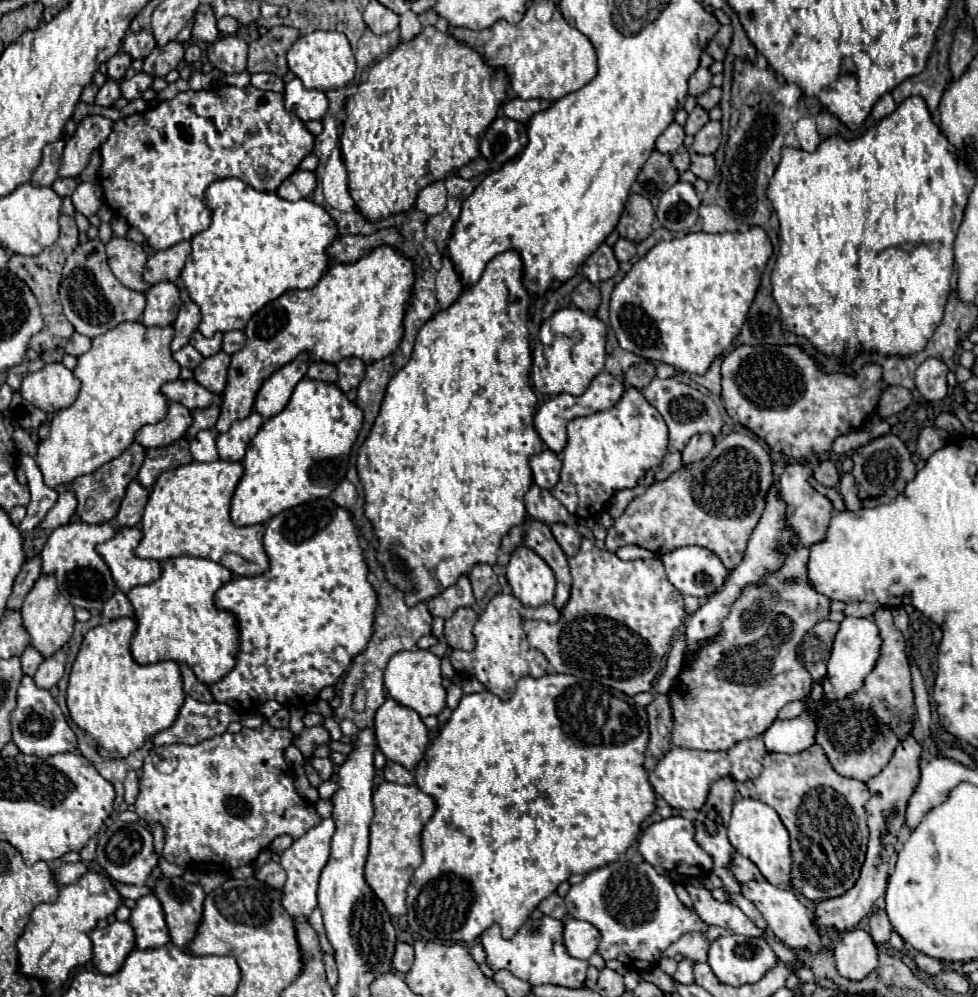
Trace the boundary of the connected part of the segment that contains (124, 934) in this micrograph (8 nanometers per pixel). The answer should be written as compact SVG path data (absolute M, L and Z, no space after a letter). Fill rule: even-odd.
M112 922L106 928L90 932L94 946L92 964L102 974L116 974L126 960L126 954L134 950L134 930L128 922Z

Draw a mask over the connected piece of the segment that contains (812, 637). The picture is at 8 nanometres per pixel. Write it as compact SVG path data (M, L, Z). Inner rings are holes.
M822 620L802 638L798 656L814 680L822 680L826 676L826 662L830 658L830 650L838 626L840 626L838 622Z

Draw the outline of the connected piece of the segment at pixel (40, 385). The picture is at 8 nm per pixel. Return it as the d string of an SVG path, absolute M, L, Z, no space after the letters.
M46 364L42 370L28 374L22 380L20 394L32 406L44 412L58 412L70 406L80 390L80 382L64 364Z

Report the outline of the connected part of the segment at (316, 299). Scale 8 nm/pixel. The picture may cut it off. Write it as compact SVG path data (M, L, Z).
M380 246L372 250L368 256L360 258L356 264L332 264L314 288L290 290L280 298L272 300L270 304L266 304L246 324L244 348L232 354L226 390L222 392L222 406L220 406L220 418L216 422L216 430L226 432L234 420L246 418L254 408L254 400L260 386L274 372L278 372L284 364L292 362L300 354L308 354L310 362L326 362L326 364L338 364L342 358L350 358L350 356L360 358L364 364L372 364L376 360L388 358L396 350L404 332L402 318L408 306L412 284L414 284L412 262L402 254L398 254L392 246Z

